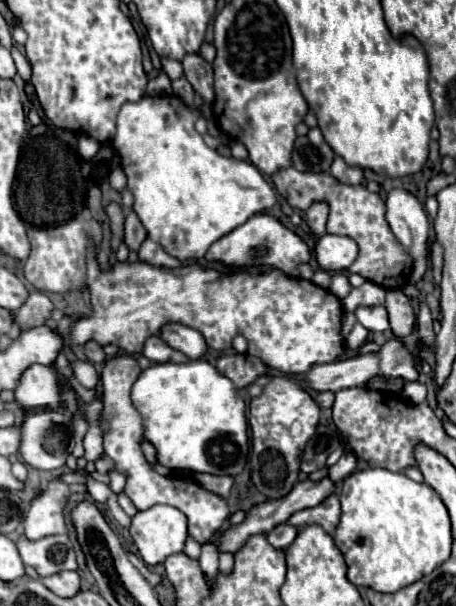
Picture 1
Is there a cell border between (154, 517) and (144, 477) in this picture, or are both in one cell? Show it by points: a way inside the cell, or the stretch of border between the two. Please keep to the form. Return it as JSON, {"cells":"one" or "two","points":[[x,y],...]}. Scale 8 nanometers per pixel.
{"cells":"two","points":[[138,511],[148,510],[155,506],[155,504],[174,506],[181,510],[188,518],[188,535]]}

